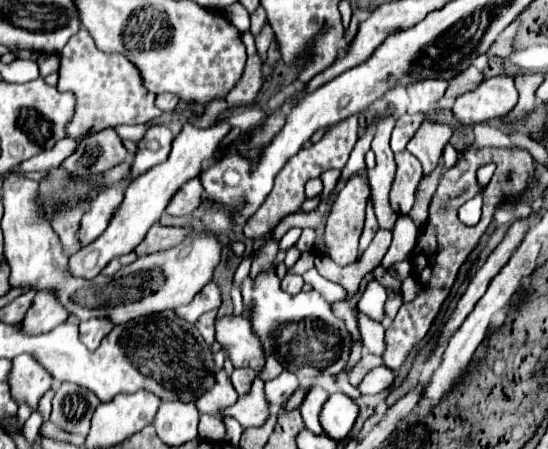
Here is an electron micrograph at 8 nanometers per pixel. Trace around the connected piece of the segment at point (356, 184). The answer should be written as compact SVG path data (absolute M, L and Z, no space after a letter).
M352 177L346 183L346 187L338 193L338 199L336 199L332 211L330 211L326 231L324 231L324 241L318 247L312 249L316 255L326 255L338 265L348 265L348 263L356 261L358 239L360 239L360 233L362 233L362 227L364 227L364 209L366 209L368 197L370 197L370 187L368 187L366 179Z

